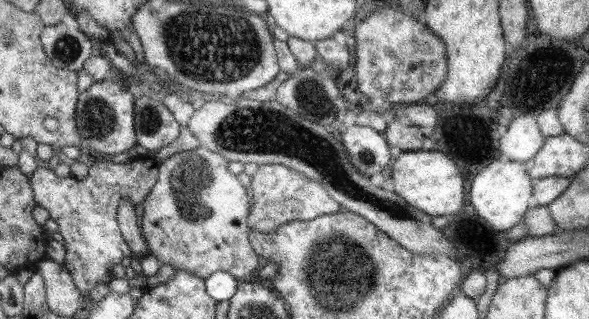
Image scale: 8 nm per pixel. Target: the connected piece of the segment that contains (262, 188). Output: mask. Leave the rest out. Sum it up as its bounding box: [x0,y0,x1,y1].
[249,164,340,233]

